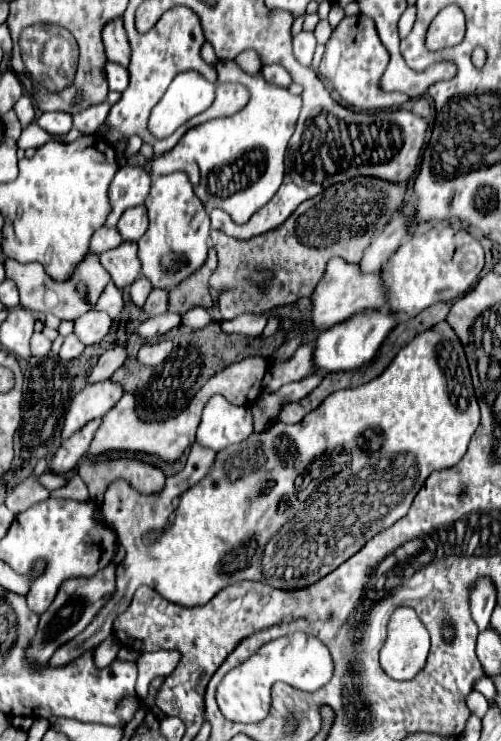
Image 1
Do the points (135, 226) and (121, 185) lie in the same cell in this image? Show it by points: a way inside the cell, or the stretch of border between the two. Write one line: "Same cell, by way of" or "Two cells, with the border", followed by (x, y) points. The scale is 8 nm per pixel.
Two cells, with the border (116, 228), (118, 220), (121, 218), (121, 215), (123, 215), (123, 213), (126, 210), (129, 210), (131, 207), (141, 206), (143, 204)

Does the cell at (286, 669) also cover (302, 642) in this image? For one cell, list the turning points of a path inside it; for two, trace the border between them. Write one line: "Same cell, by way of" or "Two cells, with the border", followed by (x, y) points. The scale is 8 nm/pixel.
Same cell, by way of (293, 656)

